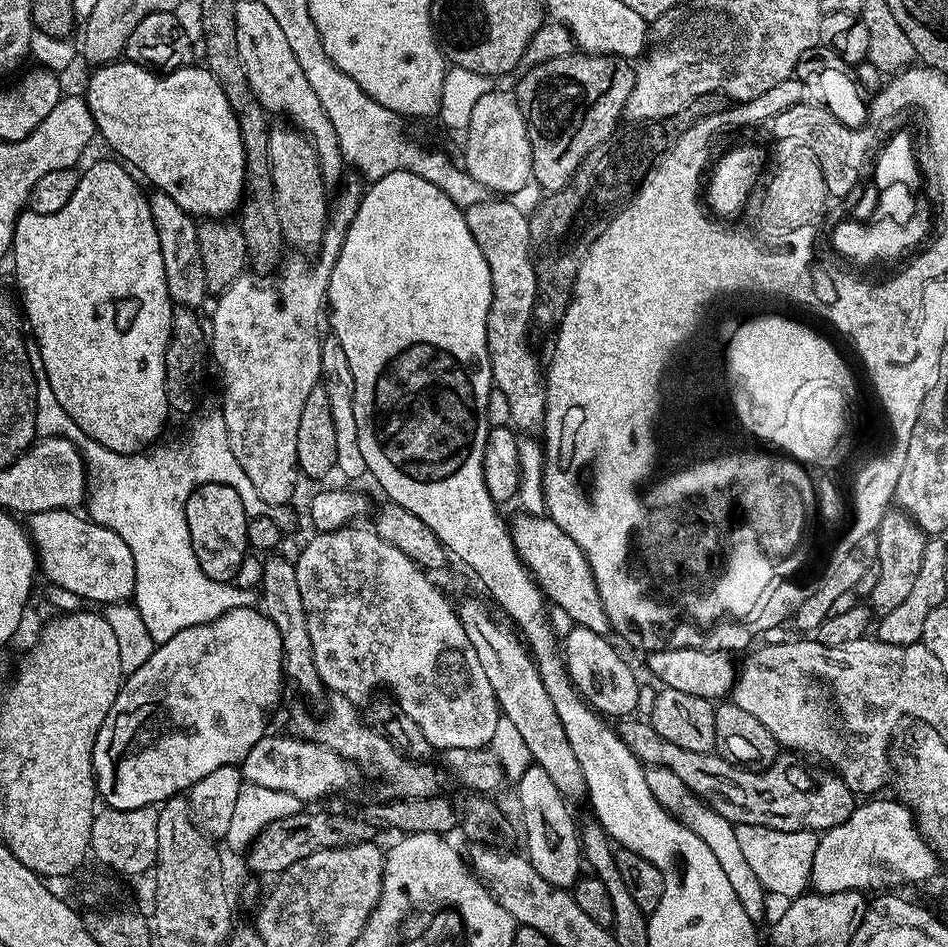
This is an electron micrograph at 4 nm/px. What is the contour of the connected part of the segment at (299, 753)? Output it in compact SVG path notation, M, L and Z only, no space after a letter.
M266 734L246 754L243 764L239 765L240 775L254 786L266 787L267 790L285 791L302 802L320 800L323 796L332 796L343 788L348 788L355 778L358 768L353 761L344 760L333 748L315 744L299 735L272 736Z

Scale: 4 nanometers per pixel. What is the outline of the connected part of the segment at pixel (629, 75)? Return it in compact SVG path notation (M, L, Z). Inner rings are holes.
M573 54L542 62L523 73L519 79L521 80L514 85L514 91L517 106L525 118L530 150L533 152L532 180L545 193L557 192L570 182L570 178L574 178L586 154L590 154L590 150L606 142L617 131L616 123L624 116L626 98L630 98L630 90L634 90L635 67L623 56Z

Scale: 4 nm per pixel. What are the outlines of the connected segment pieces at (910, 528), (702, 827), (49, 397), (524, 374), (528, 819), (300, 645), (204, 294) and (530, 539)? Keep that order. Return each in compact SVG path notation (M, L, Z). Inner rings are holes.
M903 510L895 511L885 511L881 524L874 533L878 542L876 555L878 583L874 585L870 597L870 608L877 617L890 614L890 610L902 606L902 601L910 595L910 590L914 587L914 577L922 567L922 550L926 543L926 534Z
M655 766L645 767L644 773L646 774L646 786L650 786L650 792L654 794L654 798L658 798L660 804L672 812L677 819L683 820L685 826L694 830L698 834L698 838L702 838L702 842L706 842L706 846L710 846L710 850L714 850L719 864L722 865L722 870L726 873L726 878L730 878L730 886L734 886L734 894L738 894L738 902L742 902L746 914L750 914L750 918L754 921L763 921L765 919L764 898L766 893L762 882L758 882L758 877L755 876L754 870L750 870L746 857L742 854L736 825L719 816L717 812L713 812L707 804L692 795L682 782L682 778L678 778L678 774Z
M32 346L28 348L30 370L37 372L34 386L38 386L38 406L36 407L36 435L61 436L68 440L80 451L86 469L86 515L96 524L106 526L130 546L130 554L134 554L134 594L132 602L110 604L103 609L102 614L106 622L110 622L110 630L118 637L118 658L121 669L133 672L150 658L154 645L165 644L178 630L186 630L199 624L210 624L218 617L226 614L231 608L247 608L253 603L252 594L244 588L235 588L235 583L224 583L208 578L198 564L194 554L194 546L190 542L190 530L186 526L186 504L195 488L203 484L221 484L230 486L239 498L244 500L244 508L249 517L265 515L266 508L262 498L258 498L258 490L250 478L246 478L246 470L238 466L238 458L234 458L234 450L230 450L230 434L226 434L226 422L223 411L208 412L205 416L197 415L191 421L192 429L188 437L181 444L173 448L157 447L153 456L149 454L121 454L106 450L98 442L94 442L82 429L58 406L58 398L54 398L54 390L50 390L50 382L43 376L42 354L40 349Z
M489 198L470 206L464 214L474 242L490 266L492 301L488 315L488 357L495 388L510 401L510 421L521 433L532 434L543 429L546 414L545 377L542 364L536 361L528 345L528 327L533 327L532 311L536 301L536 265L532 259L532 243L528 216L508 198Z
M535 766L526 770L522 778L515 785L516 792L520 795L520 816L524 819L524 828L528 831L528 860L550 882L559 888L571 889L576 881L581 879L582 853L580 851L580 834L578 823L572 817L569 801L554 786L550 774L546 770Z
M272 554L260 572L260 588L264 591L262 611L268 616L278 632L282 634L282 650L284 651L284 674L292 680L308 696L316 696L322 692L320 675L314 666L314 646L310 646L310 630L306 626L306 610L302 606L302 594L298 591L298 574L296 565L291 564L279 554Z
M153 191L148 196L150 214L154 218L154 230L158 230L158 246L162 246L162 266L166 270L166 290L173 305L199 309L199 304L210 296L206 282L206 266L202 266L202 254L198 246L197 221L170 194Z
M519 515L510 520L512 541L541 592L555 607L570 614L573 625L594 630L594 634L599 636L608 636L612 632L610 618L606 616L606 606L602 606L594 574L578 542L574 542L574 538L570 538L570 534L566 534L566 530L559 528L547 515Z

